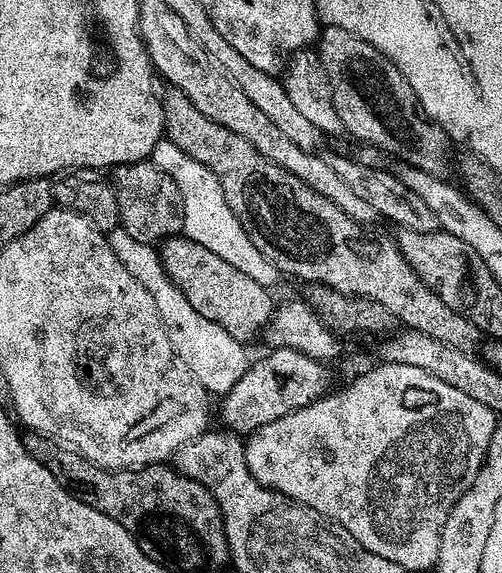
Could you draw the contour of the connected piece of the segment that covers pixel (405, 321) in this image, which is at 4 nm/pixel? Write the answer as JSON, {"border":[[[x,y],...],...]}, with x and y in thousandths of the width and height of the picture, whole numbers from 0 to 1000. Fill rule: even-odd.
{"border":[[[341,154],[329,159],[319,180],[327,197],[327,232],[333,246],[363,258],[363,265],[394,279],[394,286],[410,286],[410,293],[418,293],[418,300],[434,307],[434,321],[442,321],[442,342],[450,342],[450,356],[458,356],[466,377],[474,377],[486,408],[498,412],[506,433],[514,433],[528,459],[544,457],[562,476],[584,478],[586,483],[600,485],[606,496],[637,494],[689,515],[749,524],[779,545],[799,571],[831,576],[849,586],[865,586],[865,593],[880,593],[880,600],[896,600],[928,618],[946,613],[948,595],[958,595],[960,590],[956,578],[944,565],[936,565],[936,558],[928,558],[928,551],[906,548],[894,534],[880,531],[876,518],[857,503],[849,503],[849,496],[841,496],[825,468],[809,461],[787,421],[739,422],[717,403],[723,401],[719,389],[689,377],[681,363],[649,349],[649,342],[625,335],[625,328],[594,314],[594,307],[570,300],[570,293],[530,279],[530,272],[522,272],[522,265],[514,265],[514,258],[498,251],[498,244],[482,244],[482,237],[458,230],[458,223],[442,223],[442,216],[402,202],[402,195],[394,195],[394,188],[378,182],[378,175],[363,159]]]}

